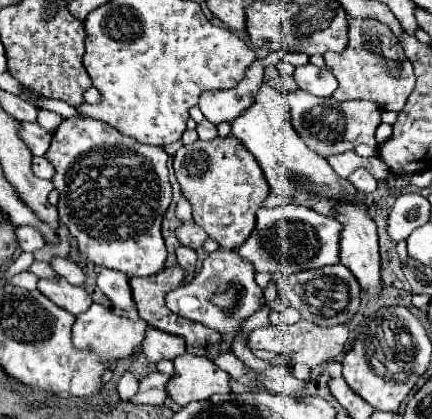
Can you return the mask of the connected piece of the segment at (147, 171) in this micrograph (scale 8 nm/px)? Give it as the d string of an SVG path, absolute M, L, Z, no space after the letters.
M65 119L53 133L45 157L55 167L51 181L59 191L59 219L69 227L71 237L77 241L77 247L87 261L123 271L129 277L149 277L165 269L167 249L161 237L161 219L171 203L171 185L167 179L167 153L163 147L141 145L97 119Z

